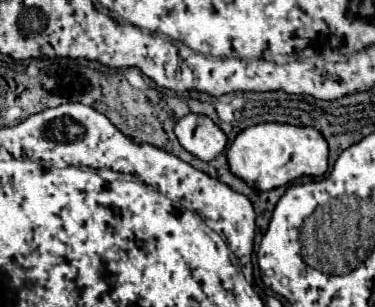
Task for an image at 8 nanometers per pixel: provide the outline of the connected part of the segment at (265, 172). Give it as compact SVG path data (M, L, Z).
M264 122L244 128L228 148L230 170L250 188L272 190L300 176L322 176L328 170L328 144L312 126Z

